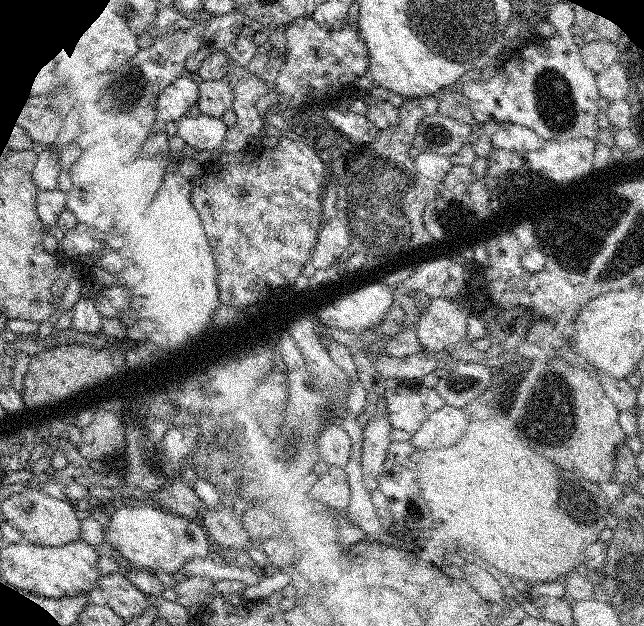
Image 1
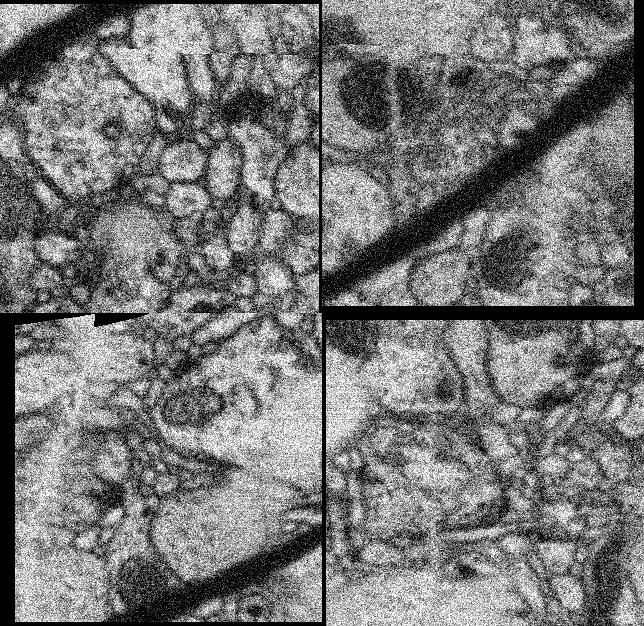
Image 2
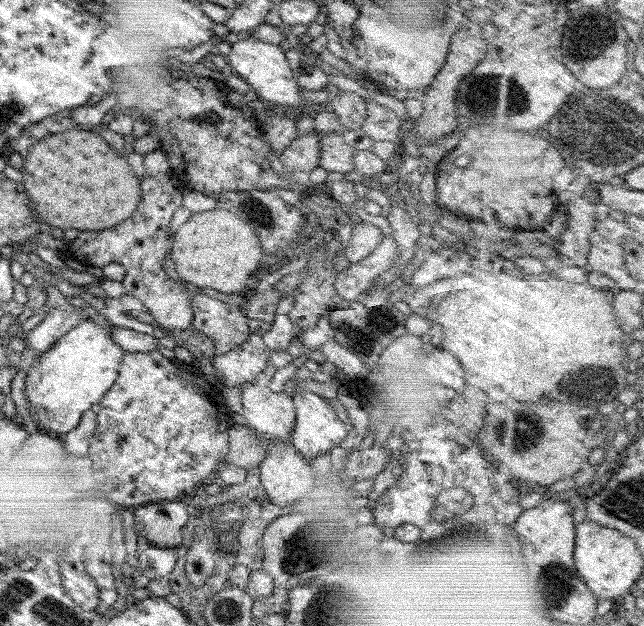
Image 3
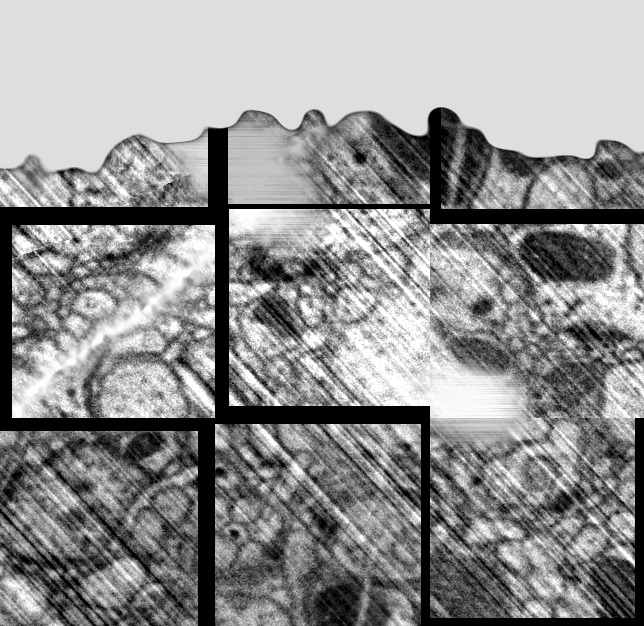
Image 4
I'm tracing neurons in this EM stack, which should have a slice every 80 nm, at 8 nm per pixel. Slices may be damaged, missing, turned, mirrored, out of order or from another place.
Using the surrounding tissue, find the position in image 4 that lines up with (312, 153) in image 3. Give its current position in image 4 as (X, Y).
(184, 515)

